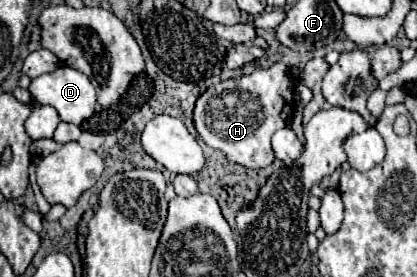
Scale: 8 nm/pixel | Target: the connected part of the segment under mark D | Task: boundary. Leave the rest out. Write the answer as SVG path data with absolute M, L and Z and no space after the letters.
M58 66L54 72L34 78L28 86L28 92L32 94L32 98L38 104L54 106L64 122L72 122L78 126L82 122L86 122L94 114L94 108L96 108L96 90L94 90L92 82L88 80L88 76L84 72L74 70L70 66Z

